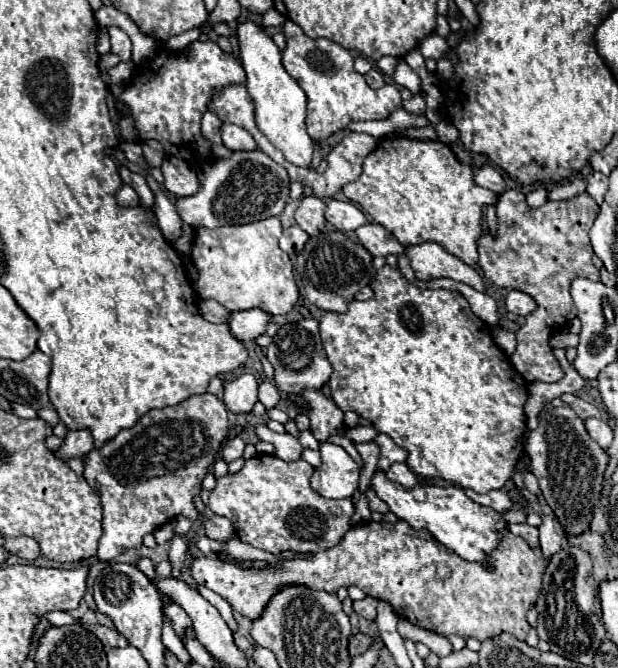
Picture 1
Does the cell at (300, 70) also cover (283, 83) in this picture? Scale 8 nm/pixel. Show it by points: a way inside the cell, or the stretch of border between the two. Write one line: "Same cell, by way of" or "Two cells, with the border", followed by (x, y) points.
Two cells, with the border (282, 51), (282, 63), (285, 70), (297, 81), (297, 84), (301, 86), (303, 92), (307, 95), (307, 132), (314, 141)

